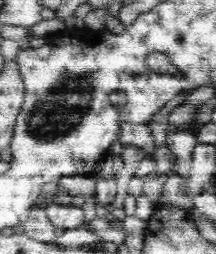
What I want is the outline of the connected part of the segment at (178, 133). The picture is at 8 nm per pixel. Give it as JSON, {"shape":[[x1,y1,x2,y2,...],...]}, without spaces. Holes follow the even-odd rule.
{"shape":[[200,111,196,112,192,120,186,125,189,126,180,128,172,128,166,137,166,146,168,150,171,150,172,154,176,156,175,162,172,164,171,168,174,172,178,173,179,176,188,178,190,176,191,170,191,160,193,157,194,147,198,144,196,139,196,134,198,134,200,121,199,121],[196,119,198,121,198,126,192,127,190,123]]}

